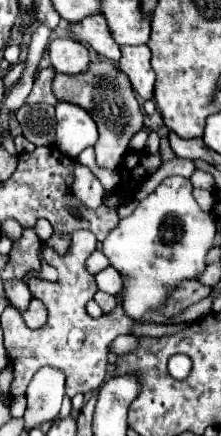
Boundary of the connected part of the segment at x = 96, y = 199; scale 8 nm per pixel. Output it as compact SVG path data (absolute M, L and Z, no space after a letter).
M80 162L76 164L76 170L74 170L74 196L92 210L98 208L104 196L104 188L98 182L98 178Z

